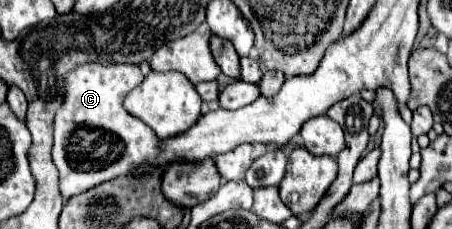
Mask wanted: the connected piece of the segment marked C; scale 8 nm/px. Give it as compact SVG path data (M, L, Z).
M89 63L65 77L65 101L55 115L53 161L59 169L59 187L66 204L71 195L153 163L161 153L161 139L123 107L125 95L143 81L137 65L103 67Z

